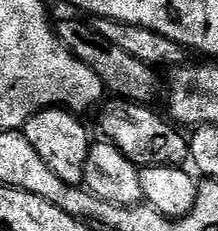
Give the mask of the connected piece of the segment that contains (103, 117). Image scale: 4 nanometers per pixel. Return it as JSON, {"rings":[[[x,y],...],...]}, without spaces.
{"rings":[[[132,100],[116,101],[120,102],[105,101],[99,107],[98,113],[100,113],[100,130],[104,133],[101,135],[118,147],[122,156],[126,156],[134,165],[141,168],[145,166],[183,167],[189,161],[189,139],[185,135],[183,138],[179,134],[181,131],[163,113],[155,114],[148,106],[128,102]]]}

